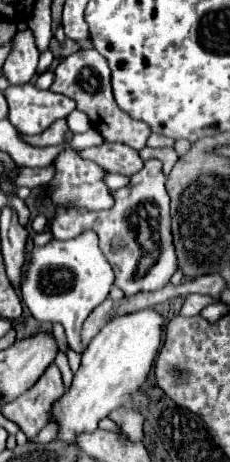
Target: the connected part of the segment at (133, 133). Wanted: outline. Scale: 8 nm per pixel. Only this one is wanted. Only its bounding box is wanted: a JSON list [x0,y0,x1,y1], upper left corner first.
[51,50,151,150]

